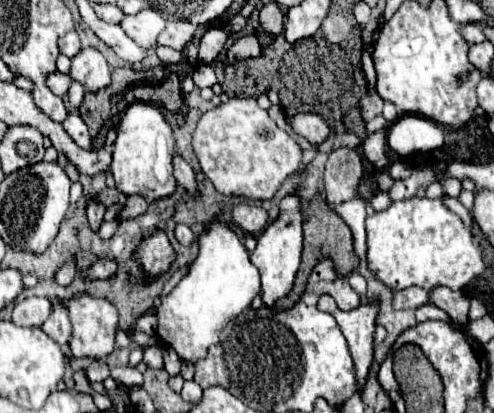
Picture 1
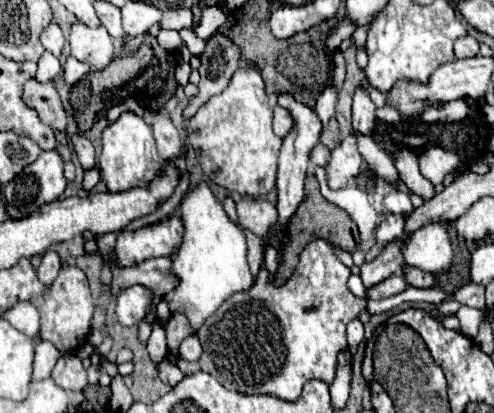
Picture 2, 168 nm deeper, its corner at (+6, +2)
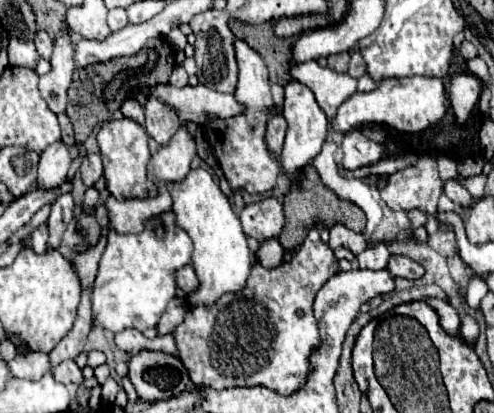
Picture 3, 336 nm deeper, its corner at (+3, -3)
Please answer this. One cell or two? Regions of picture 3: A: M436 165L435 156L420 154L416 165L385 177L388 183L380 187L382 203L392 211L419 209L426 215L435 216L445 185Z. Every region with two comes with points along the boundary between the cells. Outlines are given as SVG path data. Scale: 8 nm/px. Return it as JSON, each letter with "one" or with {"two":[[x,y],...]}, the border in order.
{"A":"one"}

